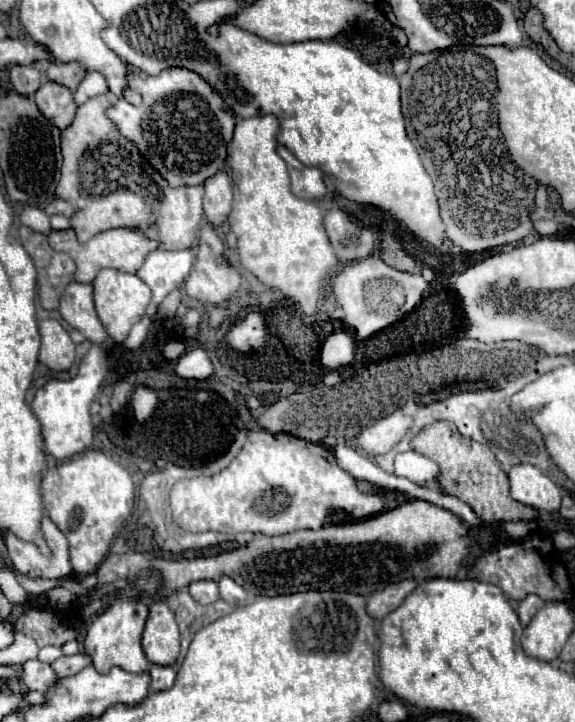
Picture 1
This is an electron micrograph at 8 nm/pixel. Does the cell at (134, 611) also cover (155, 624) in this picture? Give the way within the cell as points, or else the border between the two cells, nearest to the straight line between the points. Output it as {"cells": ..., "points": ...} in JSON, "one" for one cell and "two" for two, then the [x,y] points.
{"cells":"two","points":[[148,601],[149,615],[142,631],[141,642],[144,655],[146,655],[149,664]]}

